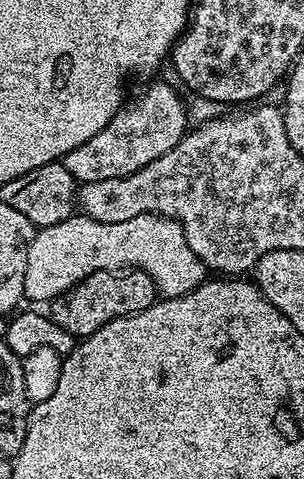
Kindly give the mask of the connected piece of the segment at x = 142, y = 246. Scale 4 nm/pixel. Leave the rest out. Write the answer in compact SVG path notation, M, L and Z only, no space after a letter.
M156 212L138 214L127 222L99 224L89 216L74 214L69 220L46 226L35 233L26 260L24 296L51 302L91 272L139 270L154 282L161 297L185 296L206 279L204 263L193 241L177 220Z

